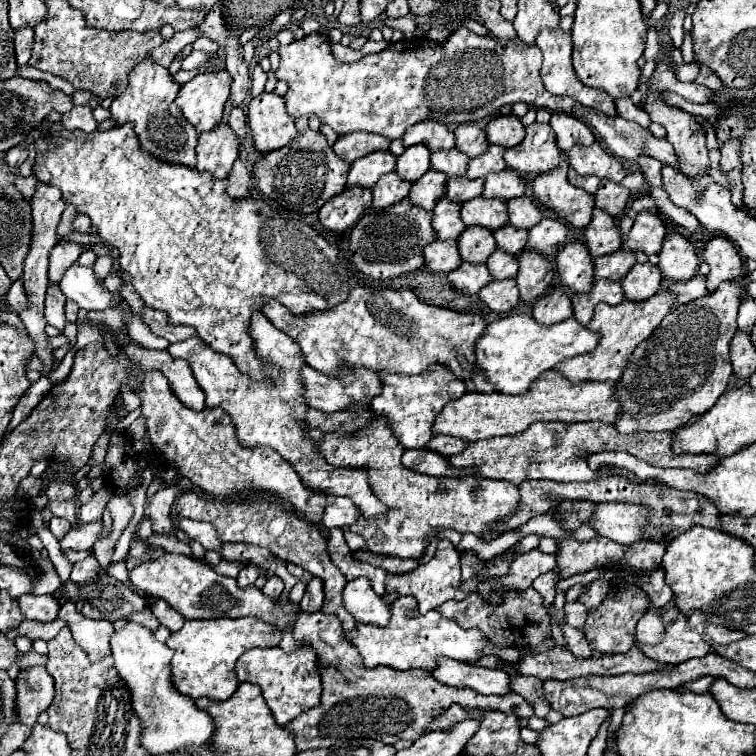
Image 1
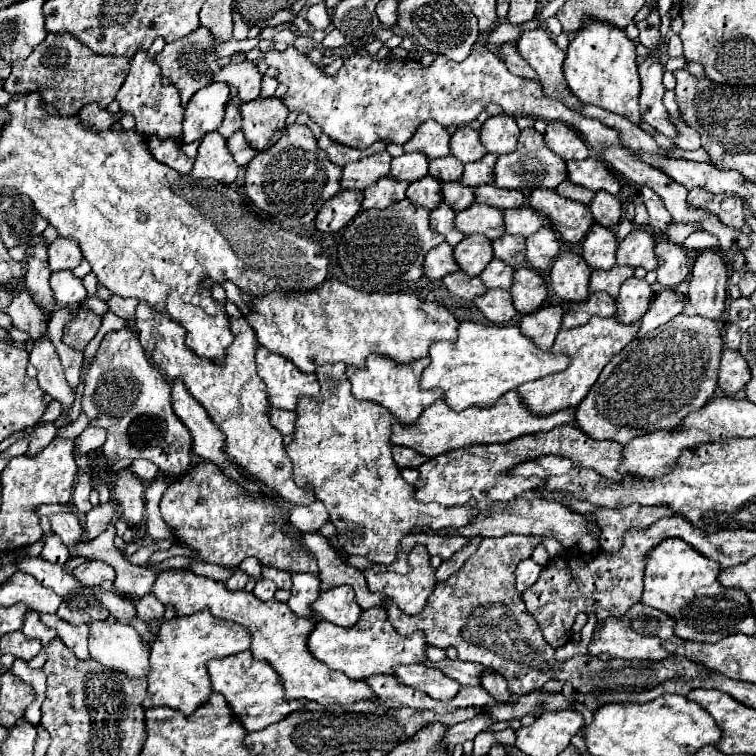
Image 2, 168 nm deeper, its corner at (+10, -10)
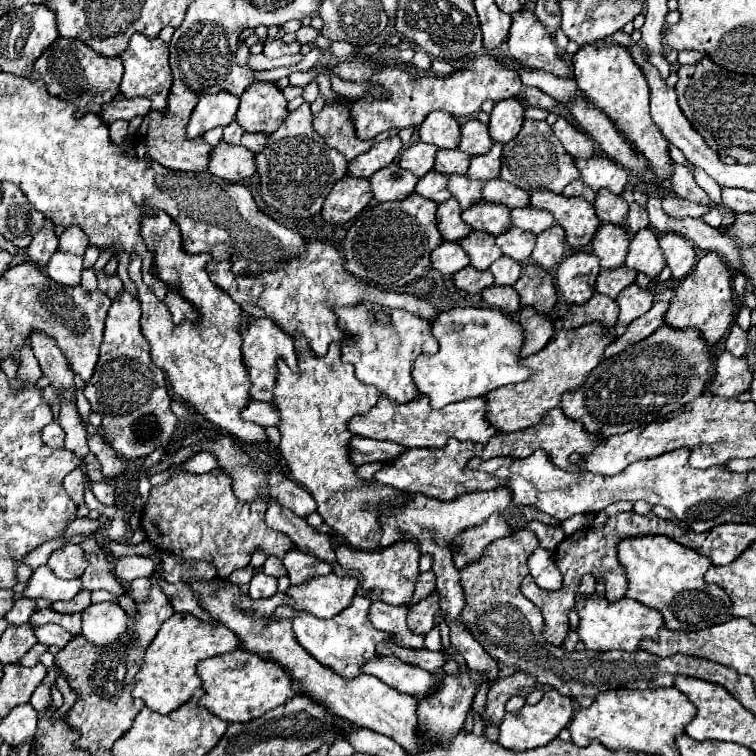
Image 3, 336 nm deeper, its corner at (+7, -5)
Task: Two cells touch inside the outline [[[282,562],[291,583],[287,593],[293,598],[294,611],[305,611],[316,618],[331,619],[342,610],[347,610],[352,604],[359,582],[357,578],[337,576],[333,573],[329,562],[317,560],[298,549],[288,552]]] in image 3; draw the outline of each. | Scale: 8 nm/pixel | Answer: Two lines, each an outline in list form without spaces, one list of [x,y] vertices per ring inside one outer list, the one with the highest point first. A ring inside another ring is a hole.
[[[298,549],[288,552],[282,562],[292,586],[300,586],[305,582],[311,582],[312,578],[333,573],[329,562],[317,560],[317,558],[310,556],[310,554],[304,554]]]
[[[334,573],[312,578],[300,586],[288,588],[288,595],[293,598],[294,611],[305,611],[316,618],[331,619],[347,610],[358,586],[358,579],[340,577]]]

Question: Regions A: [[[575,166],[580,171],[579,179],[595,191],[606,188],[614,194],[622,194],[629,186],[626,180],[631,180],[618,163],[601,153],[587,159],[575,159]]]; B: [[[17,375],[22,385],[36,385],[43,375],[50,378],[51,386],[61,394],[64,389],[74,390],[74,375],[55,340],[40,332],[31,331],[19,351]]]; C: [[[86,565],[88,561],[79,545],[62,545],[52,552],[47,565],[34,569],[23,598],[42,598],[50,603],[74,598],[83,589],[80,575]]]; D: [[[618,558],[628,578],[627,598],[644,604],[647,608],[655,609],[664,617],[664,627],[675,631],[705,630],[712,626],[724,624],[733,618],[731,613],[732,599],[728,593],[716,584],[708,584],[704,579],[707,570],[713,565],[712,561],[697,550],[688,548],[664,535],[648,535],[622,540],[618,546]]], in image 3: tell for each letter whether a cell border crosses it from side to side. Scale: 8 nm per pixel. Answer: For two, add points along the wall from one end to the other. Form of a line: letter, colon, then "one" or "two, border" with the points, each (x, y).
A: one
B: two, border (29, 338), (33, 355), (44, 374)
C: two, border (46, 565), (60, 577), (79, 577)
D: one

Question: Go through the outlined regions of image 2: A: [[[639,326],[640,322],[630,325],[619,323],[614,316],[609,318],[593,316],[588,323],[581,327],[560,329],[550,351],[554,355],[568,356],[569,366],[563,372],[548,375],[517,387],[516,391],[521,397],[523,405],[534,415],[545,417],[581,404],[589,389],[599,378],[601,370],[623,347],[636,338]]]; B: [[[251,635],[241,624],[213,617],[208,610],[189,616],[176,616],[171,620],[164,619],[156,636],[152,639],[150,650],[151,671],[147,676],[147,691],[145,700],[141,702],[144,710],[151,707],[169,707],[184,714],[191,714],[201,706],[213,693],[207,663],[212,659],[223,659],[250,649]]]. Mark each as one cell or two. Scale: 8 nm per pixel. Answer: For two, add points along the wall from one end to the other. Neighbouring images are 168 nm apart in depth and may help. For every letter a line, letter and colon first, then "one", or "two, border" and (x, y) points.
A: one
B: one

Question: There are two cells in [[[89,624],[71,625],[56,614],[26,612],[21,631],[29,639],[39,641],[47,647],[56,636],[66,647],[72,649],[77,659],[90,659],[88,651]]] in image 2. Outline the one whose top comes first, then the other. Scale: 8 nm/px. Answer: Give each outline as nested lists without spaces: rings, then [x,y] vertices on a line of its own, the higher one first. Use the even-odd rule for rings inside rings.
[[[29,610],[26,612],[24,624],[21,631],[29,639],[39,641],[43,647],[47,647],[53,639],[56,639],[57,633],[52,627],[46,626],[39,620],[39,612]]]
[[[39,613],[39,620],[56,631],[66,647],[72,649],[77,659],[90,659],[88,651],[89,624],[71,625],[56,614]]]

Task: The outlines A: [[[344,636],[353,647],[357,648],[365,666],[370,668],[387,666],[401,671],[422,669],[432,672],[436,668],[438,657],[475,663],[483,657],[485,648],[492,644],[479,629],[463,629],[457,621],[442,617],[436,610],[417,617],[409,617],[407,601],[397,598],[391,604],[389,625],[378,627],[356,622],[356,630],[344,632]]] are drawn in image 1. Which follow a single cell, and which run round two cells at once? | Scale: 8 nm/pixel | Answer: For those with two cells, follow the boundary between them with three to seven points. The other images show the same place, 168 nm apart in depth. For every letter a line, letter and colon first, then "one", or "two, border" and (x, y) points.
A: one

